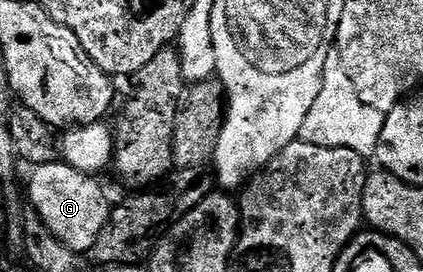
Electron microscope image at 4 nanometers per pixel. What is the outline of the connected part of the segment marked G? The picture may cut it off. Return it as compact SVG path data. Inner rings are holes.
M62 160L36 166L31 173L31 202L34 213L42 218L52 234L72 252L90 251L107 223L109 205L103 199L103 190L89 174L75 170Z

